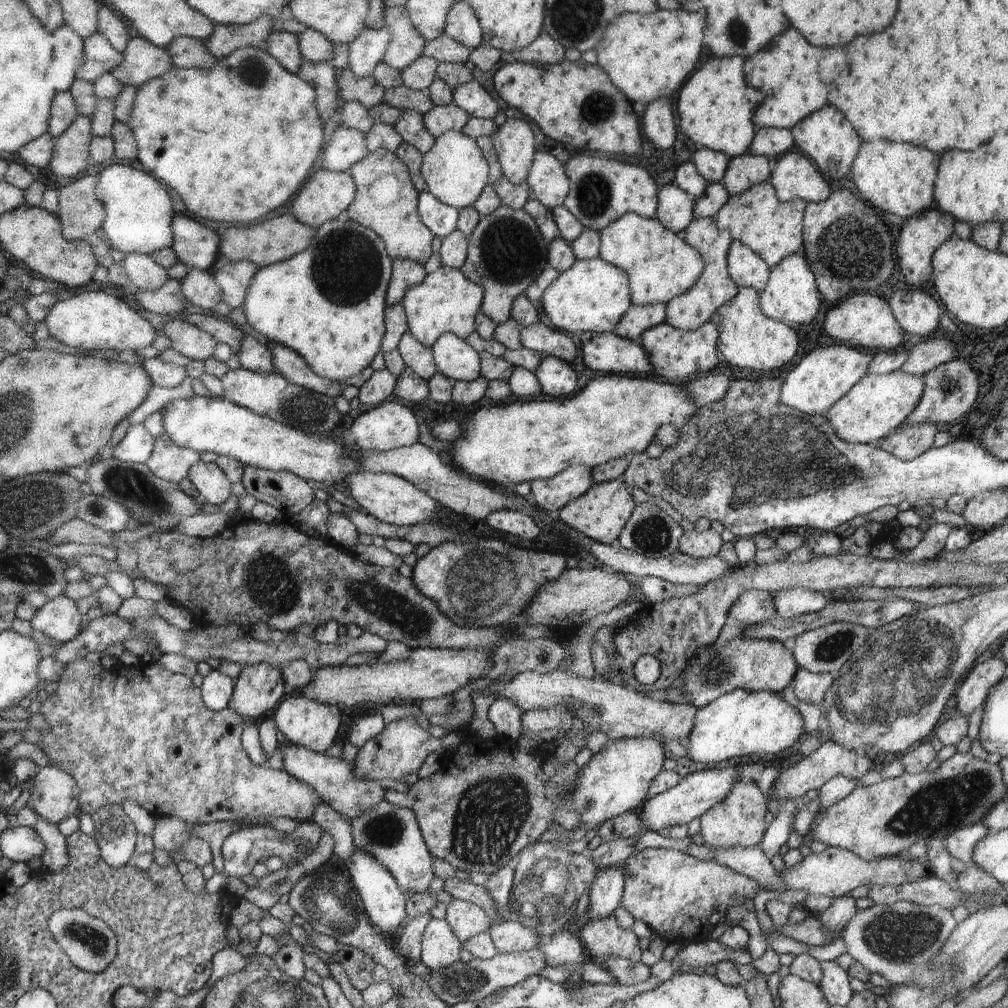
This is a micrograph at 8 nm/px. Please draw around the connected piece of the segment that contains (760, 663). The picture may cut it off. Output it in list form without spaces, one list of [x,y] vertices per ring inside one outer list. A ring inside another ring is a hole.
[[[735,637],[723,647],[713,645],[700,647],[698,654],[692,655],[685,666],[682,694],[686,703],[704,707],[727,692],[736,689],[748,691],[783,691],[794,680],[799,663],[782,641]]]

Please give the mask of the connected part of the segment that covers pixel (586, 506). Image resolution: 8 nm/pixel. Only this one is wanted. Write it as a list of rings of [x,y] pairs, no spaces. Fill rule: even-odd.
[[[617,478],[611,481],[596,483],[578,499],[572,500],[566,506],[563,506],[558,512],[560,522],[568,524],[572,530],[584,534],[589,539],[612,545],[616,543],[623,528],[627,526],[630,514],[634,511],[634,499],[631,495],[631,489],[621,479]]]

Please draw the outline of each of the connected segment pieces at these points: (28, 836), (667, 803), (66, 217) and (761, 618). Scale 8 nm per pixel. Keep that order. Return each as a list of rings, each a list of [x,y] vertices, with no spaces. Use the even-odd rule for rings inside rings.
[[[30,827],[8,828],[2,835],[1,847],[5,856],[14,862],[25,862],[26,864],[34,858],[42,858],[45,853],[44,841]]]
[[[737,767],[708,769],[687,775],[675,787],[669,788],[656,796],[649,797],[640,808],[641,811],[638,811],[639,821],[643,823],[646,829],[659,833],[662,828],[688,824],[690,820],[700,818],[704,812],[726,798],[734,783],[738,781],[735,778],[737,769]]]
[[[90,172],[60,188],[58,212],[62,233],[69,241],[82,241],[104,222],[106,211],[95,197],[99,174]]]
[[[748,589],[736,599],[727,616],[749,626],[770,620],[776,614],[778,611],[775,608],[775,595],[773,593]]]

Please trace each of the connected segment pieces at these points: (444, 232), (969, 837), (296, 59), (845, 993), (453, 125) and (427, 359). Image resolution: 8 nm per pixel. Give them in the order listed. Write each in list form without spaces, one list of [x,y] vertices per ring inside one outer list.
[[[427,190],[419,193],[420,216],[424,216],[424,224],[436,236],[444,238],[458,227],[460,211],[456,207],[445,205],[437,197],[432,196]]]
[[[974,823],[957,828],[944,836],[946,850],[952,858],[959,858],[962,862],[969,864],[976,843],[988,833],[992,833],[992,831],[987,829],[982,823]]]
[[[273,30],[263,47],[293,73],[297,74],[304,62],[299,37],[294,33]]]
[[[825,961],[821,965],[822,978],[818,985],[824,998],[830,1005],[846,1006],[854,992],[850,988],[850,977],[840,964],[834,961]]]
[[[453,102],[447,105],[432,107],[423,114],[423,121],[431,133],[438,138],[446,131],[460,131],[472,116]]]
[[[409,330],[399,340],[397,351],[420,378],[428,380],[437,373],[434,355],[430,347],[425,347]]]

